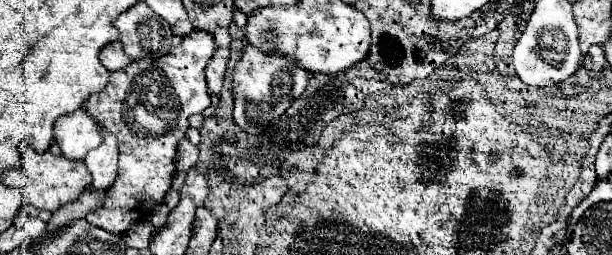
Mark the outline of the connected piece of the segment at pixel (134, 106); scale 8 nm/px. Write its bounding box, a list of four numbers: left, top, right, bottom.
[84,30,216,234]

